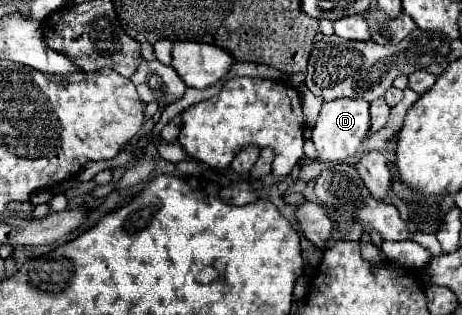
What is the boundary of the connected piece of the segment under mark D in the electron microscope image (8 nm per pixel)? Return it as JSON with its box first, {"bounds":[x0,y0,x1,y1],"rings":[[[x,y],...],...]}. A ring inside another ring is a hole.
{"bounds":[313,98,369,162],"rings":[[[335,98],[323,102],[319,120],[313,128],[313,144],[317,148],[319,162],[343,162],[349,156],[355,156],[361,142],[369,132],[369,102],[363,98]]]}

